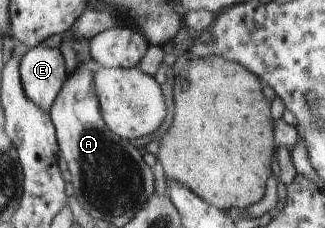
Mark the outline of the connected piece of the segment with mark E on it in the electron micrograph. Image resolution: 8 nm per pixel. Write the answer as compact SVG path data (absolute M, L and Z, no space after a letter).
M43 43L30 48L21 57L19 74L25 96L47 112L68 77L62 52Z

